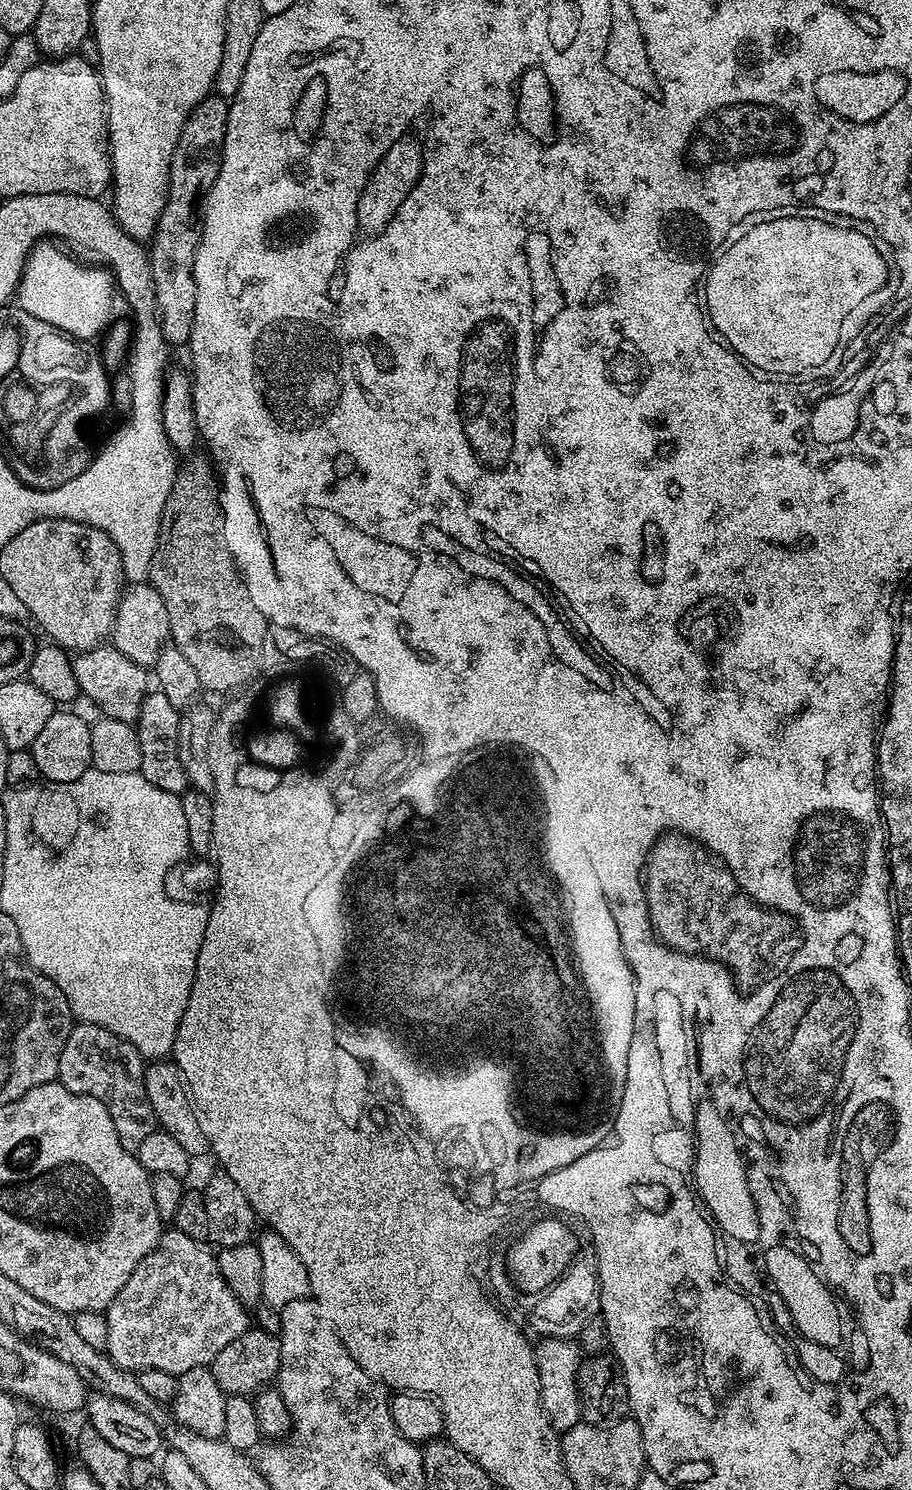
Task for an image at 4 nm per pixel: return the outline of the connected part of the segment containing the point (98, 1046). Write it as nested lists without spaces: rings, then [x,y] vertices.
[[[77,1023],[66,1038],[66,1046],[62,1046],[58,1082],[76,1096],[98,1098],[98,1102],[110,1110],[110,1118],[114,1118],[118,1142],[122,1142],[128,1152],[135,1154],[143,1140],[158,1131],[150,1098],[146,1098],[145,1067],[144,1057],[134,1050],[130,1042],[118,1038],[118,1034],[102,1026]]]

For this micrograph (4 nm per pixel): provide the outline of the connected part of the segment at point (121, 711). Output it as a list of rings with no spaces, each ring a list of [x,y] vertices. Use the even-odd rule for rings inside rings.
[[[101,646],[81,652],[73,659],[72,665],[81,693],[85,697],[88,695],[101,708],[99,711],[103,715],[135,725],[144,697],[150,691],[150,676],[143,666],[138,662],[130,662],[130,658],[126,658],[126,654],[114,646]]]

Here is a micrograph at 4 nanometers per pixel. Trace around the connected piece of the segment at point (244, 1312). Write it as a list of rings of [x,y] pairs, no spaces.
[[[175,1230],[161,1231],[160,1241],[157,1242],[156,1249],[150,1254],[146,1254],[146,1258],[142,1258],[142,1262],[138,1262],[134,1274],[130,1274],[130,1282],[126,1282],[126,1286],[122,1286],[122,1290],[118,1290],[114,1302],[106,1310],[108,1317],[108,1347],[106,1351],[108,1357],[119,1368],[137,1374],[148,1370],[164,1371],[165,1374],[178,1378],[186,1370],[211,1365],[212,1360],[218,1358],[218,1354],[222,1354],[222,1350],[226,1350],[226,1346],[230,1346],[230,1342],[234,1342],[243,1332],[248,1331],[250,1327],[249,1309],[242,1302],[238,1302],[238,1298],[234,1298],[230,1286],[226,1286],[226,1278],[222,1278],[216,1256],[213,1253],[208,1253],[204,1247],[205,1245],[201,1241],[190,1238],[181,1232]]]

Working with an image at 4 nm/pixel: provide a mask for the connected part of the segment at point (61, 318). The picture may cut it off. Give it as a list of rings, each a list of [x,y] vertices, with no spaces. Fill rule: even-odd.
[[[41,241],[32,248],[17,288],[17,305],[73,339],[91,341],[112,322],[115,277],[109,269],[78,261],[58,248],[61,247],[49,241]]]

